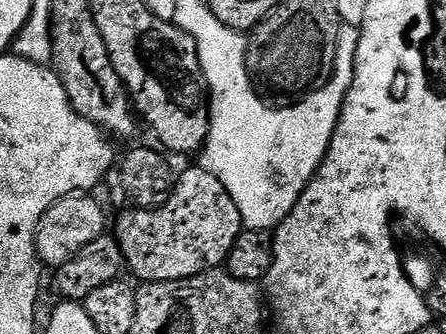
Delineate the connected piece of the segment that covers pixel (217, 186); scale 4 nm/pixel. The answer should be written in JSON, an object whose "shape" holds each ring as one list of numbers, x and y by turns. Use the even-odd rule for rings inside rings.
{"shape":[[193,165,185,172,180,172,179,178,176,180,173,188,173,196,168,199,163,207,154,207,152,209,128,209,117,219,117,231,115,230,115,238,119,249,125,258,125,266,128,274,133,274,137,281,141,283,166,283,167,281,179,281,180,279,190,279,204,271,211,271,220,268,228,259,231,253,231,245,235,245,235,241,241,236,242,226,239,217,239,209,237,208,237,200,234,199,232,191,225,185,225,180,215,177,211,173,207,173,200,165]]}

